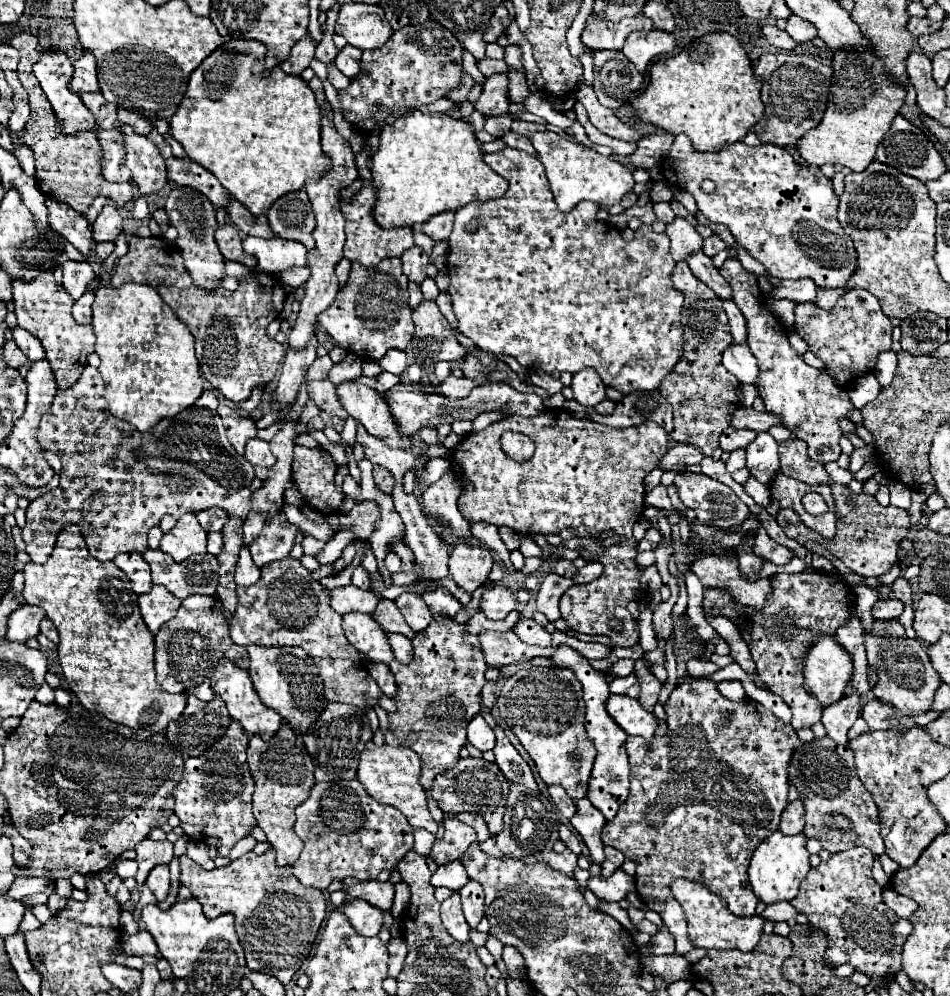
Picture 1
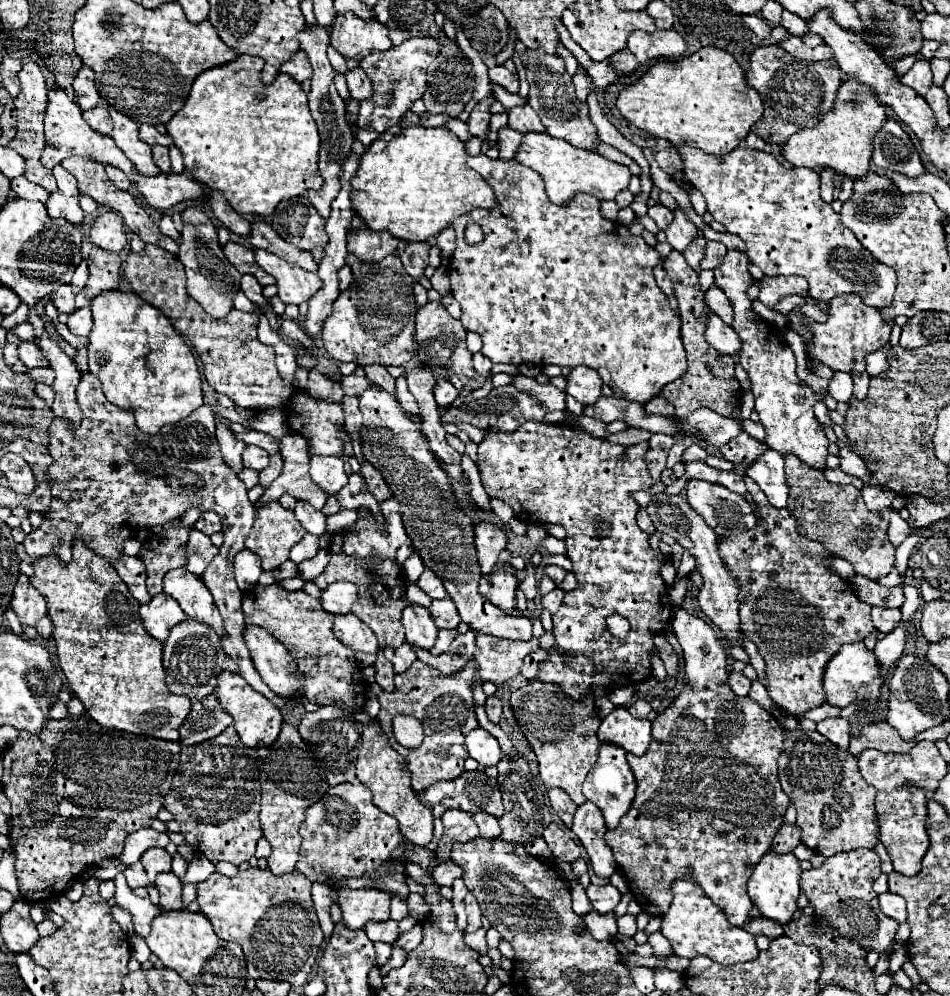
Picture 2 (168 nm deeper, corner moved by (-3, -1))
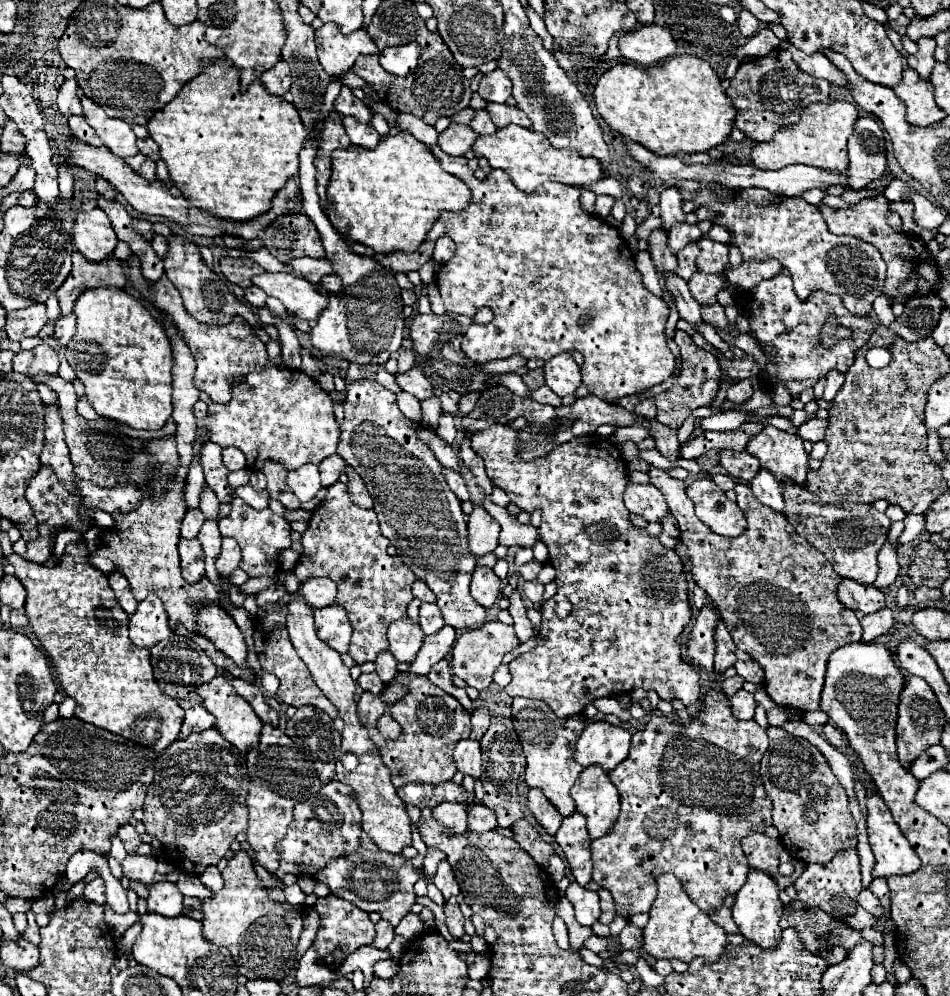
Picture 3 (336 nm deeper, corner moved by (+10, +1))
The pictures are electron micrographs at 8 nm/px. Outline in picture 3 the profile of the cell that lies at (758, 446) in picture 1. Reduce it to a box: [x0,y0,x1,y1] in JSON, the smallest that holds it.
[750,468,784,510]

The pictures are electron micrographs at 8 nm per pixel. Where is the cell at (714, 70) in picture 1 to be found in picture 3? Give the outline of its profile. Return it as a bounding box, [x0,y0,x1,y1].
[594,54,736,156]

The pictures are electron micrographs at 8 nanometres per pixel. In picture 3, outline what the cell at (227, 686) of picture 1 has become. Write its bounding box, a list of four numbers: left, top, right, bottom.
[196,676,264,752]

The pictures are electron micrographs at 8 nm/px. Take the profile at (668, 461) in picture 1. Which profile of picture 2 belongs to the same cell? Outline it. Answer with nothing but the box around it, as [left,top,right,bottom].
[683,444,707,460]

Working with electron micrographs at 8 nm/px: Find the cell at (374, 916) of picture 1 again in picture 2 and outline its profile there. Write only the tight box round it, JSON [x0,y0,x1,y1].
[365,920,399,944]

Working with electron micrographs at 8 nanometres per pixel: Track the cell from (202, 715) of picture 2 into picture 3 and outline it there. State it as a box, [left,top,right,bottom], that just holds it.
[178,706,214,738]

